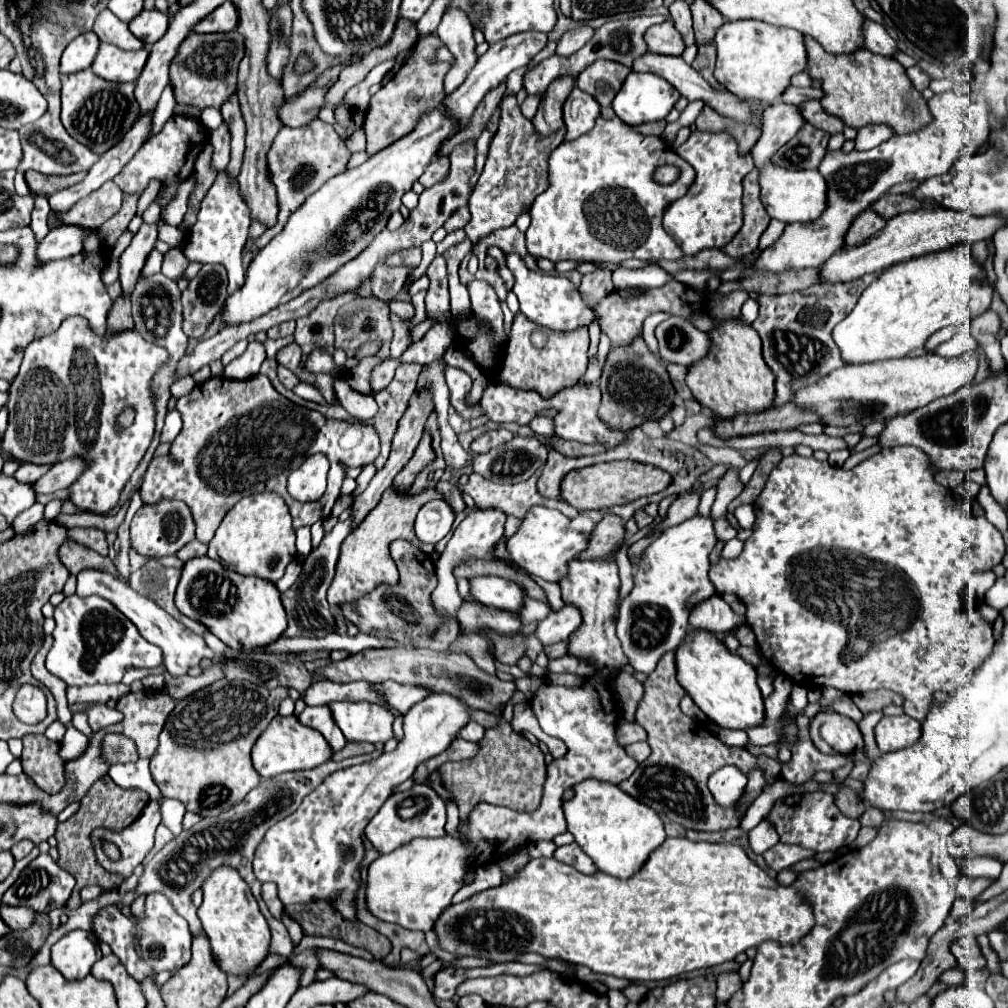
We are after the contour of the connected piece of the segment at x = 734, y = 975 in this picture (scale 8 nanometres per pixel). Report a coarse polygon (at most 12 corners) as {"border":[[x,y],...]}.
{"border":[[738,971],[718,975],[718,1003],[740,991]]}

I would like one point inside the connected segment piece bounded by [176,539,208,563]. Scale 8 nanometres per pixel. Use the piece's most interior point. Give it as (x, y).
(194, 548)

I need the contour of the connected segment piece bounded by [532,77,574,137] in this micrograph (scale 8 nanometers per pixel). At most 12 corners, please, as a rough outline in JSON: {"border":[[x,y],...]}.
{"border":[[562,77],[542,95],[532,119],[540,137],[564,127],[562,105],[574,79]]}

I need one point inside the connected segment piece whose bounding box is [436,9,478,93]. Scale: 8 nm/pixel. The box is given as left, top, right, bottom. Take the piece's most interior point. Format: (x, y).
(455, 30)

